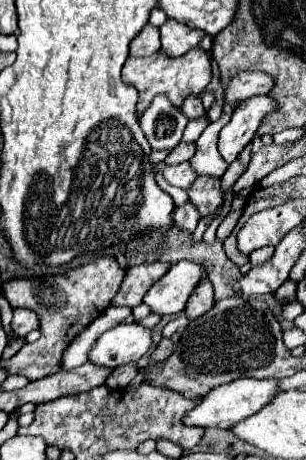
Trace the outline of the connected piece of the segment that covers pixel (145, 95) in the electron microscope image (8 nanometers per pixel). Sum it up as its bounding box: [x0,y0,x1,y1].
[122,47,212,117]

